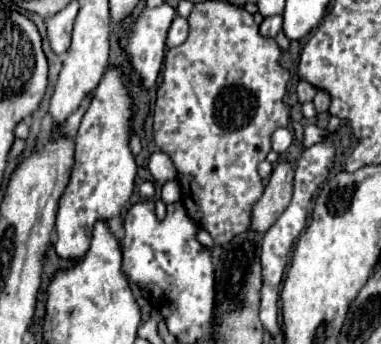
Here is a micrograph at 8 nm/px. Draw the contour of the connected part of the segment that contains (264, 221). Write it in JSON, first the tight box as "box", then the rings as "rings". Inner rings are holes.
{"box":[251,162,291,232],"rings":[[[279,162],[265,186],[265,192],[255,202],[251,212],[251,230],[267,232],[271,224],[279,218],[279,212],[287,208],[287,200],[291,200],[291,164]]]}

